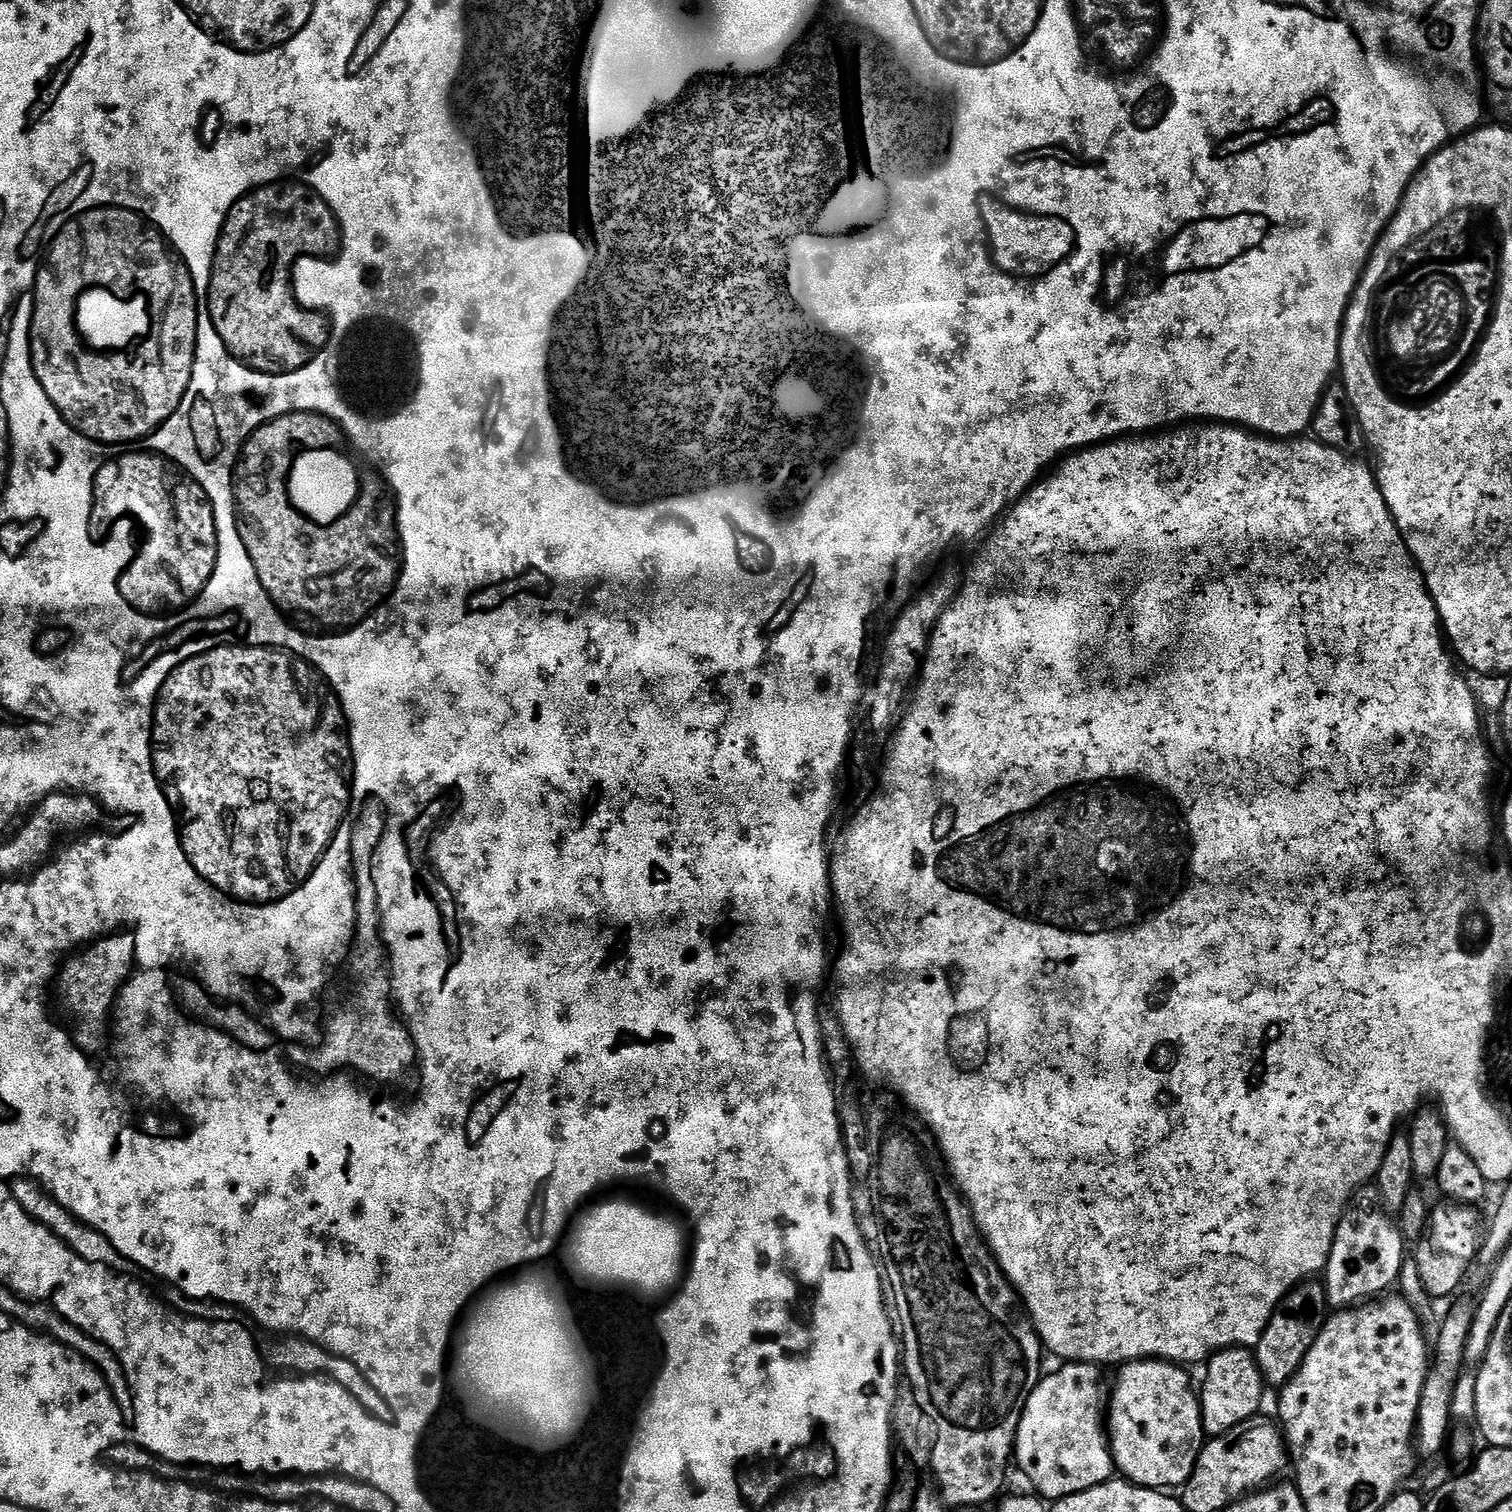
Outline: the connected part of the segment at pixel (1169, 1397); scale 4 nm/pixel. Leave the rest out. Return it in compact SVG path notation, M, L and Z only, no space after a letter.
M1153 1358L1131 1360L1117 1372L1106 1408L1106 1435L1115 1471L1143 1488L1180 1490L1206 1443L1200 1398L1197 1389L1192 1389L1189 1369Z

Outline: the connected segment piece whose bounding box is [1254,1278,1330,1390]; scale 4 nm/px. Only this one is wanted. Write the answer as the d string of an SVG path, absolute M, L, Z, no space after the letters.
M1309 1278L1304 1283L1297 1284L1284 1297L1254 1349L1260 1373L1264 1375L1265 1385L1272 1387L1273 1384L1273 1389L1279 1390L1291 1380L1294 1373L1302 1366L1310 1346L1314 1346L1314 1338L1318 1338L1329 1315L1328 1295L1319 1279Z

